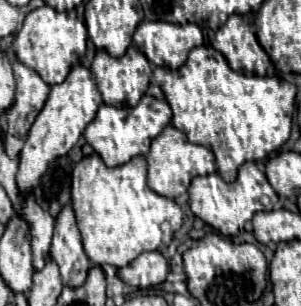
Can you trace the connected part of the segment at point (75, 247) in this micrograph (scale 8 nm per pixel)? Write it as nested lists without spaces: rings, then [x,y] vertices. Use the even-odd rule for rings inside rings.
[[[64,207],[62,213],[58,215],[56,227],[54,227],[54,237],[52,237],[52,249],[50,257],[54,263],[60,267],[62,281],[68,287],[80,287],[84,285],[92,265],[82,249],[80,241],[80,231],[74,221],[72,207]]]

